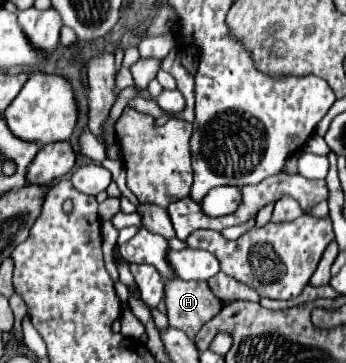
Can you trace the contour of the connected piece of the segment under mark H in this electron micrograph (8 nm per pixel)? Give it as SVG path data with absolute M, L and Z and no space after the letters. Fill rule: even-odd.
M171 278L165 282L165 304L167 304L169 324L183 330L189 338L195 338L201 326L221 310L221 302L211 294L207 282L195 282L195 280L185 282L181 278Z

